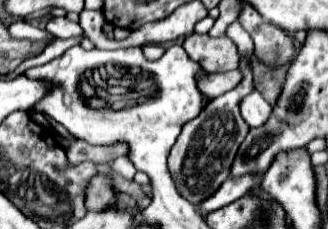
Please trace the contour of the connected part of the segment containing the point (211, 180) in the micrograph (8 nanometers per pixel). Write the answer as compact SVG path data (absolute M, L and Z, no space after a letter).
M233 23L227 29L227 37L237 45L237 49L241 53L239 69L243 71L243 81L229 93L213 99L191 123L183 125L183 131L173 145L173 155L169 161L169 173L175 181L179 195L193 205L199 205L199 203L203 203L203 199L209 199L221 187L221 183L229 179L237 149L239 149L241 141L245 139L245 135L249 133L249 125L243 121L243 117L239 113L239 101L247 93L253 91L251 67L247 61L247 55L253 51L253 43L251 43L251 37L247 35L247 31L243 31L243 27L239 23Z

